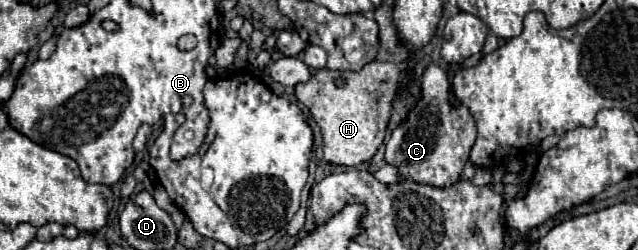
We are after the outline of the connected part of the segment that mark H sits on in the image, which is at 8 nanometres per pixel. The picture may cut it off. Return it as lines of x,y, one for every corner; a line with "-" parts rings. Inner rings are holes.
371,61
361,71
317,71
307,83
295,85
295,97
309,107
323,133
323,155
333,165
367,163
383,145
391,119
391,103
399,89
401,69
395,63

